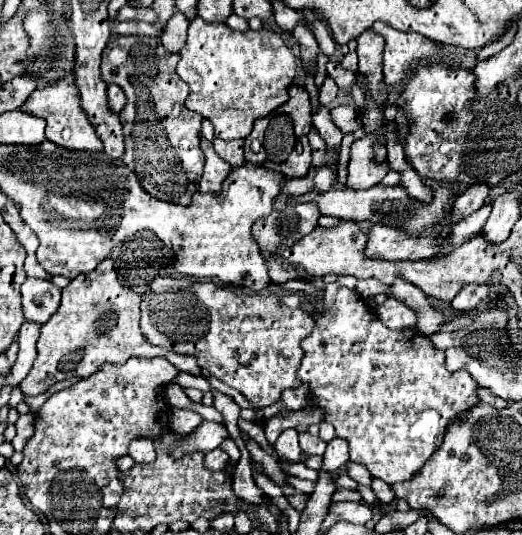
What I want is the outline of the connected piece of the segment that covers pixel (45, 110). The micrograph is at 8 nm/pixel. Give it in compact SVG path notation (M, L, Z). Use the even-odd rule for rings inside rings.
M67 72L63 80L57 80L55 84L47 84L45 88L37 88L29 94L25 104L21 104L21 110L33 116L43 116L47 122L45 136L47 140L71 148L71 150L103 150L103 142L95 134L95 128L87 120L87 114L81 108L81 96L75 88L75 72Z

